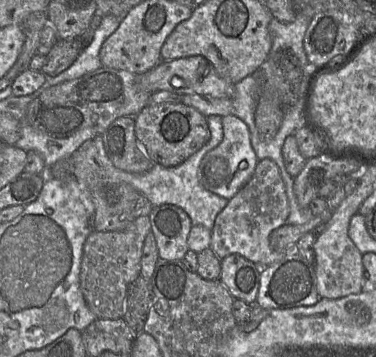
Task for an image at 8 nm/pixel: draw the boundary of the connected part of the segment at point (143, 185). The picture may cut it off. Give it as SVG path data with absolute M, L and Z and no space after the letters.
M211 115L206 118L211 133L209 141L199 151L191 155L178 166L163 167L159 164L154 164L149 171L140 174L122 171L113 165L104 149L102 136L97 135L94 138L94 142L97 148L100 164L106 175L112 181L130 184L143 194L153 207L158 207L164 204L175 205L187 213L191 219L192 225L201 225L212 231L217 215L228 204L228 200L203 188L198 180L198 168L206 153L217 147L223 140L222 118L223 117L217 115Z

